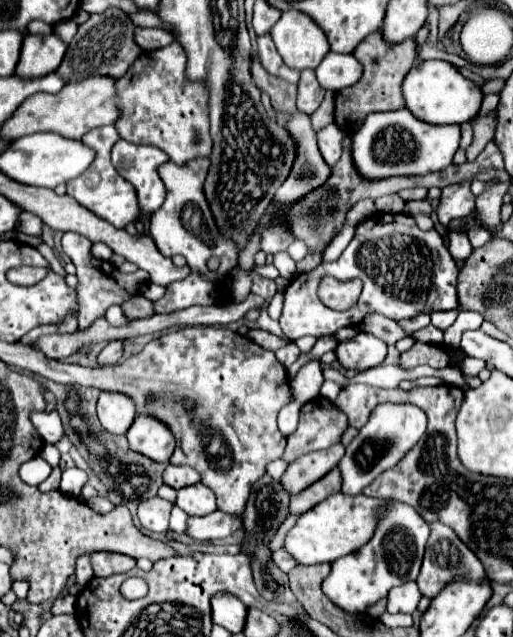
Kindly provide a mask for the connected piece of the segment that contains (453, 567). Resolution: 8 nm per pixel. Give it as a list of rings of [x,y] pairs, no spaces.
[[[437,521],[429,523],[429,529],[431,529],[431,535],[429,535],[429,541],[427,541],[421,573],[417,577],[419,591],[425,597],[431,599],[433,595],[437,595],[451,581],[463,581],[463,579],[483,581],[485,579],[485,571],[483,571],[481,561],[477,559],[477,555],[471,553],[471,549],[467,545],[463,545],[463,541],[457,537],[457,533],[453,529],[449,529],[443,523],[437,523]]]

